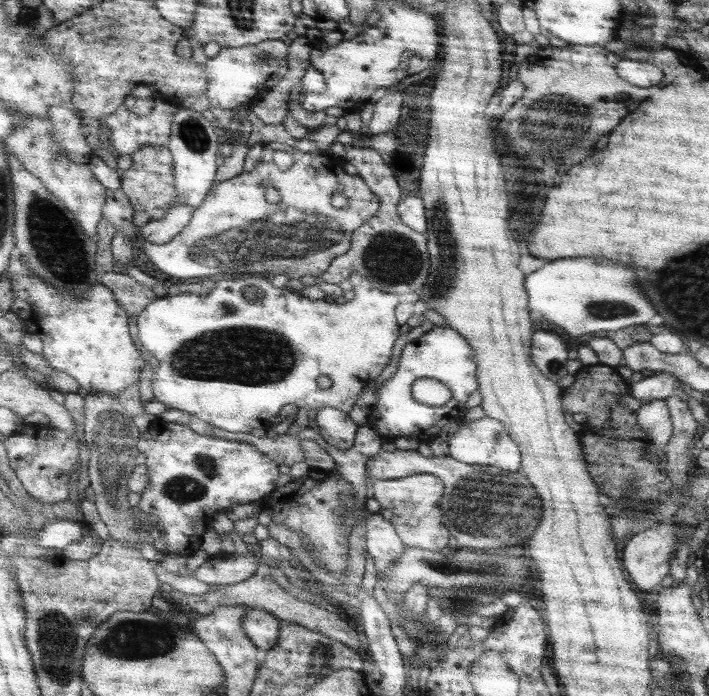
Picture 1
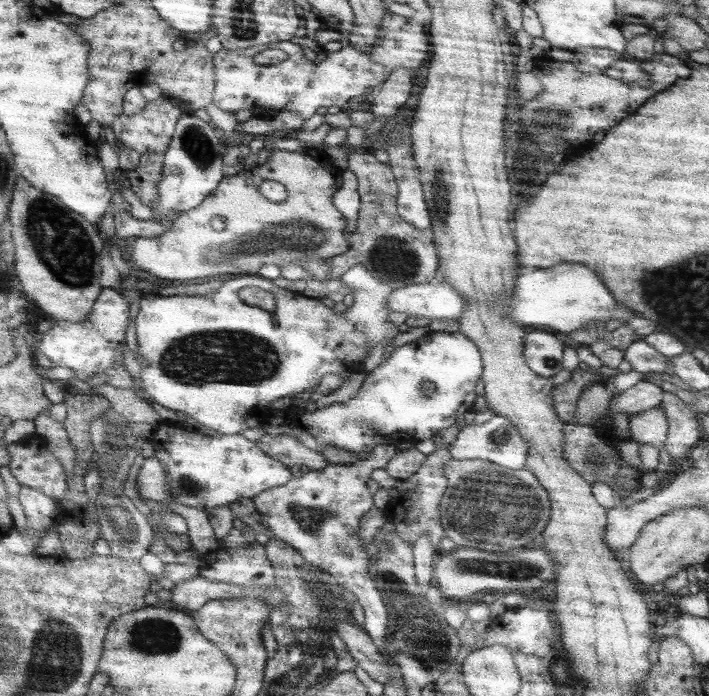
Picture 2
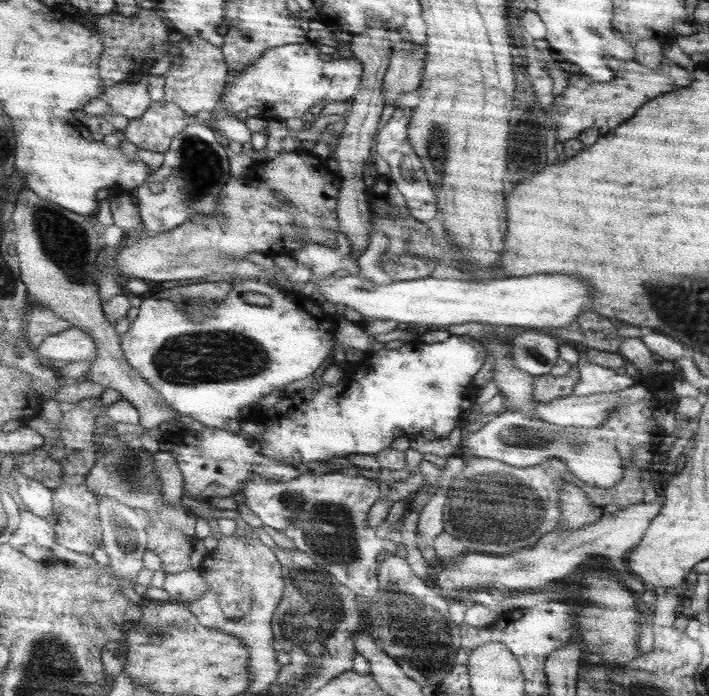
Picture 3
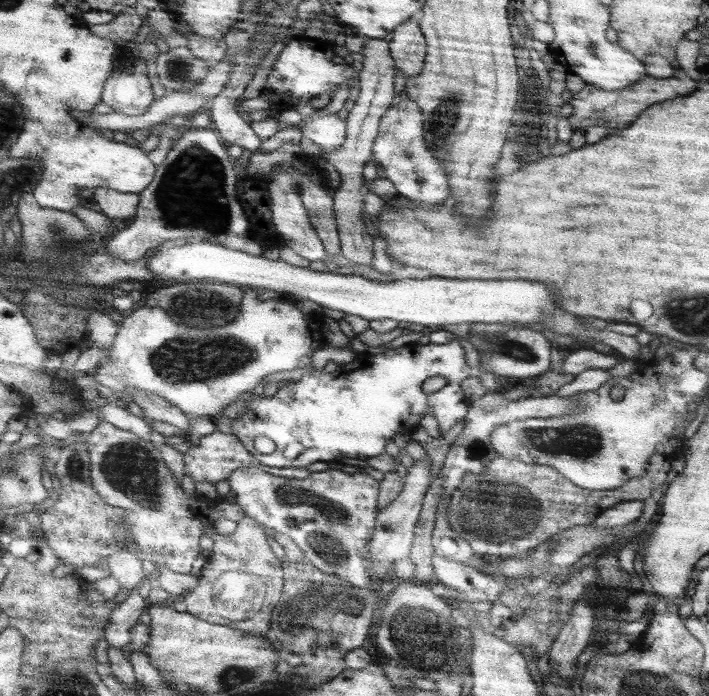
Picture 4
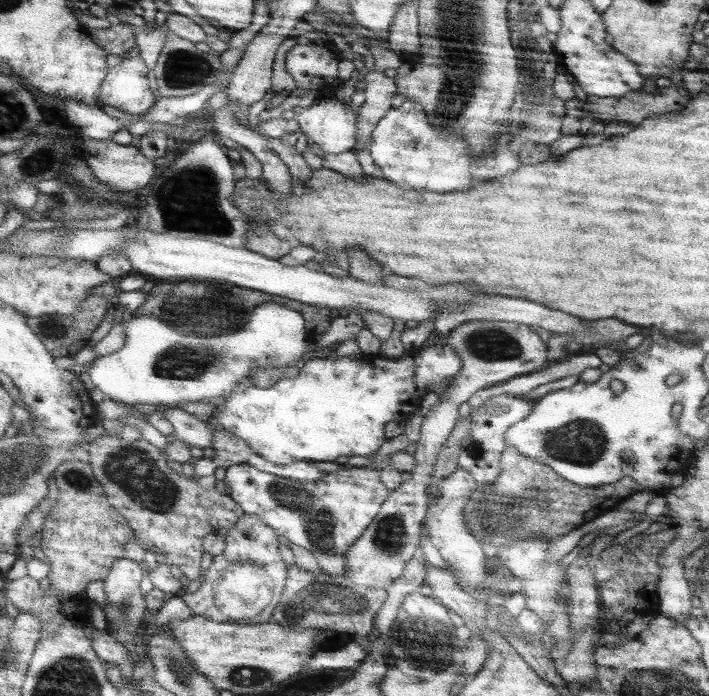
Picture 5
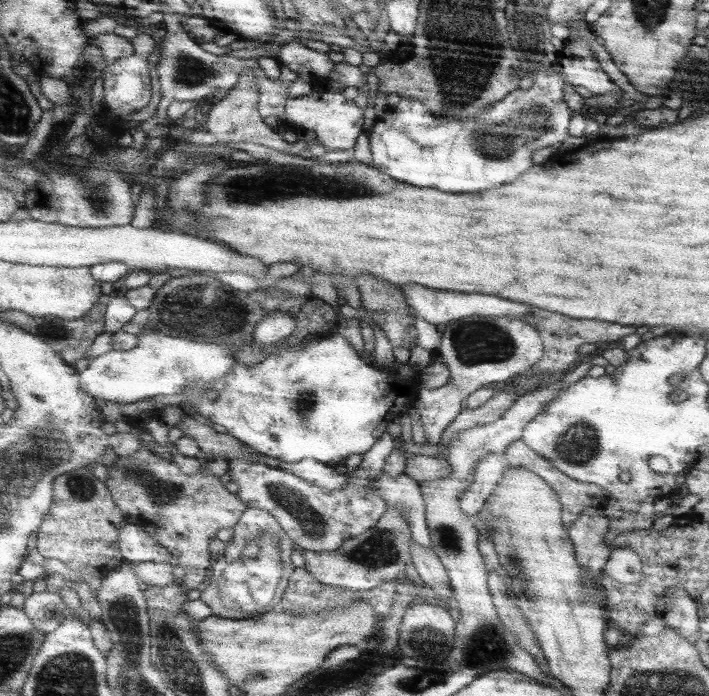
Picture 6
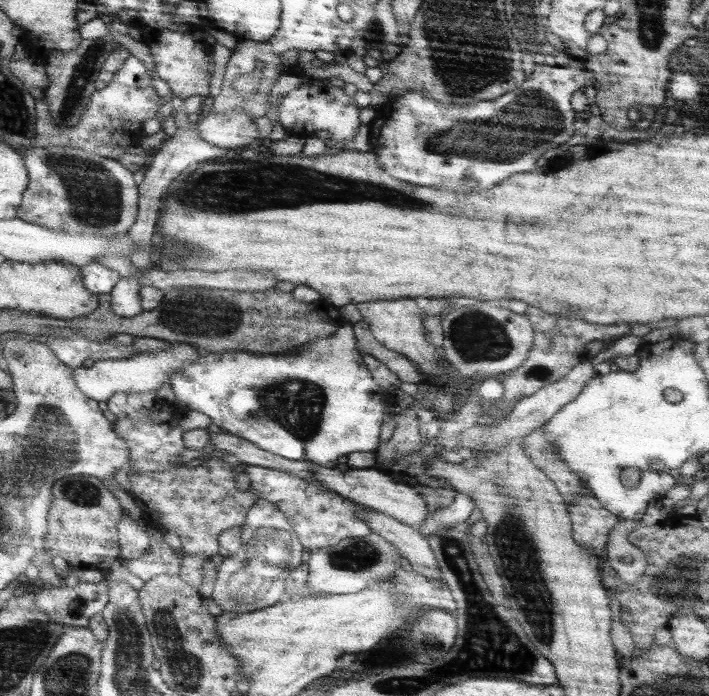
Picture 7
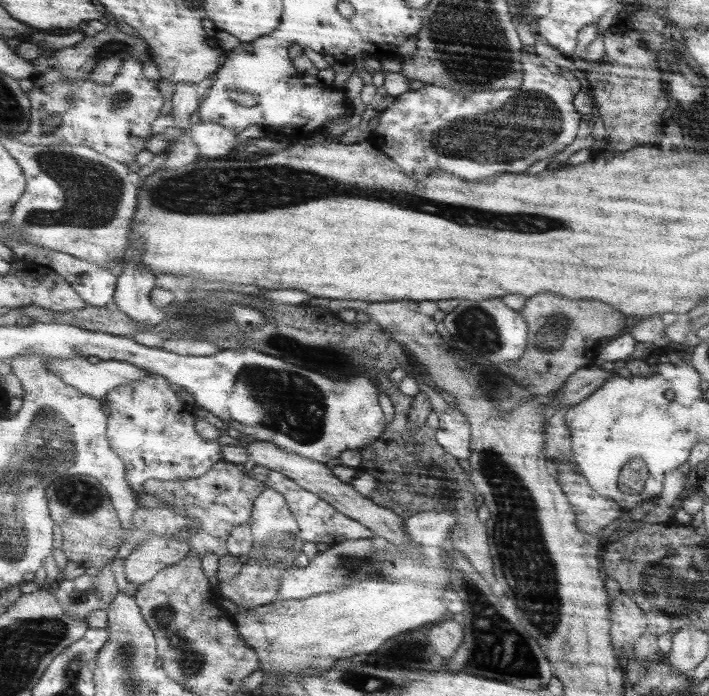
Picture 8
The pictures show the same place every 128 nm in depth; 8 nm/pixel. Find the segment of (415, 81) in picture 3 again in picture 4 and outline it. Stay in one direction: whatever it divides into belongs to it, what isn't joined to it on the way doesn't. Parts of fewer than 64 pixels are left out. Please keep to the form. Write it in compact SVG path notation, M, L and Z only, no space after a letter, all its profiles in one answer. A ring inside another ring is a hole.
M411 20L393 28L388 37L388 51L394 69L401 72L405 80L420 74L424 61L425 43L422 32Z

